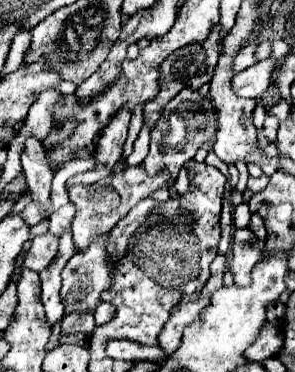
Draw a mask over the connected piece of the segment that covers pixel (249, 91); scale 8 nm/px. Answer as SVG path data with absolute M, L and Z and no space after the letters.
M264 59L264 61L258 61L256 65L240 71L236 77L234 77L234 91L236 95L242 95L242 97L254 97L254 99L260 99L266 89L274 83L274 73L278 69L278 59Z

